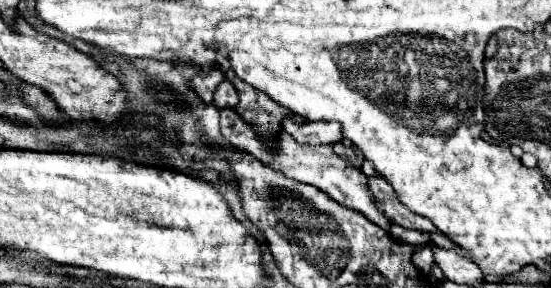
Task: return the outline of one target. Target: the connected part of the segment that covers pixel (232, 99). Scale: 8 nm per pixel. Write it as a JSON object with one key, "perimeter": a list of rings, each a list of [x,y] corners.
{"perimeter":[[[223,79],[223,83],[217,87],[215,91],[215,99],[213,99],[213,105],[217,109],[223,109],[223,107],[237,107],[239,103],[239,95],[237,91],[233,89],[233,83],[229,79]]]}

